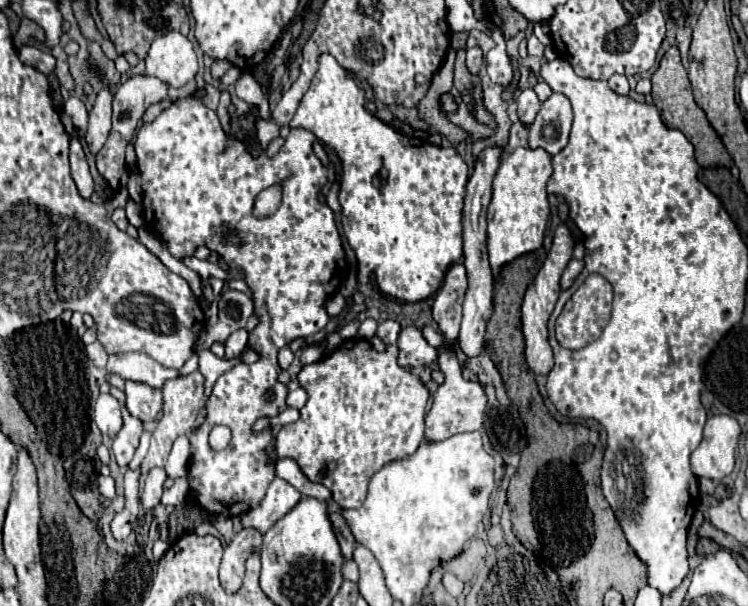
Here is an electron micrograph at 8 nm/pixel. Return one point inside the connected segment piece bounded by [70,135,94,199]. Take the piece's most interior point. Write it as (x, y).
(80, 174)

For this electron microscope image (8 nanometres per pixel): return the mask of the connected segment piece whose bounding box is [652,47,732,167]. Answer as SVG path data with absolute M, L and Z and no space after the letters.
M670 47L664 53L664 57L660 61L660 67L652 75L652 101L658 107L664 125L668 129L682 131L690 139L690 143L696 149L696 161L698 161L700 167L730 167L732 165L732 159L726 153L720 137L716 135L712 125L708 123L704 111L696 105L696 101L692 97L692 87L690 87L686 69L680 61L680 51L676 47Z

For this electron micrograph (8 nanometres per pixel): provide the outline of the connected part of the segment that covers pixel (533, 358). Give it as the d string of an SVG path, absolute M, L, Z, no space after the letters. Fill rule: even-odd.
M558 225L558 229L554 231L554 241L552 247L548 251L548 257L542 265L542 269L538 271L538 275L534 277L534 281L528 285L524 301L522 301L522 333L526 339L526 363L534 373L542 373L548 375L550 369L554 367L554 359L552 359L552 349L548 345L548 317L558 301L558 291L560 291L560 275L566 269L568 261L572 259L572 237L566 225Z

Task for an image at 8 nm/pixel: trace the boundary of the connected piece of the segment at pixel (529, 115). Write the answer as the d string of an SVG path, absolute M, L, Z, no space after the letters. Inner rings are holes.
M526 89L522 91L522 95L518 97L518 117L520 117L520 123L522 125L532 125L532 121L536 119L540 111L540 101L534 93L534 89Z

